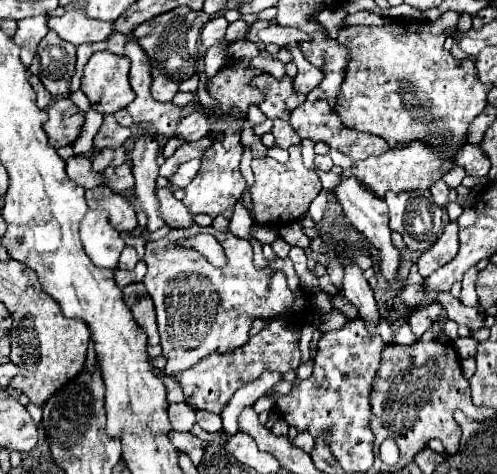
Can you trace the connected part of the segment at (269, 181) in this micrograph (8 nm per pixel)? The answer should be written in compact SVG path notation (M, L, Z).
M292 145L288 151L290 151L290 159L284 165L274 161L272 157L252 161L252 171L256 177L254 185L250 187L252 203L254 203L252 211L256 217L256 223L260 225L282 227L292 221L298 221L315 198L315 186L318 186L316 187L318 191L322 190L318 175L312 169L306 169L302 163L300 145Z

